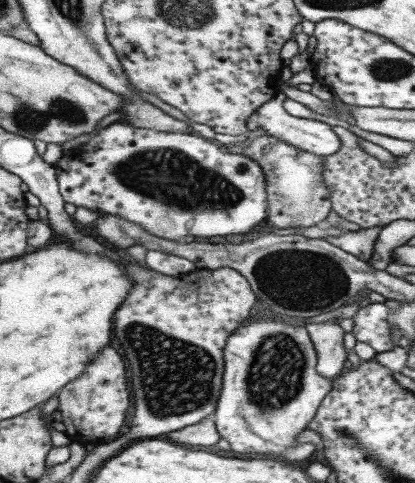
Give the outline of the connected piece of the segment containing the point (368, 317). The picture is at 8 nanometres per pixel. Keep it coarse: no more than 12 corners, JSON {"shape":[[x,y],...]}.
{"shape":[[384,303],[358,307],[355,340],[386,352],[390,339]]}

